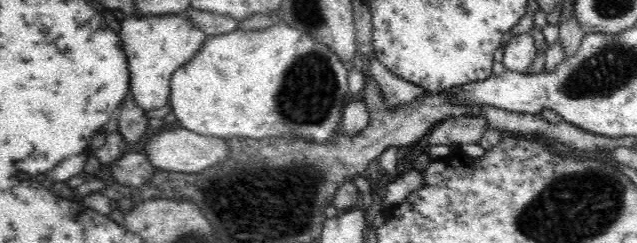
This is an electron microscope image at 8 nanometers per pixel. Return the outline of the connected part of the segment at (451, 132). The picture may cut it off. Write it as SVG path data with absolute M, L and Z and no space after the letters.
M453 117L451 119L445 119L431 130L431 134L428 137L428 145L451 145L451 143L457 143L462 146L468 143L479 143L479 140L487 129L487 120L482 117Z

